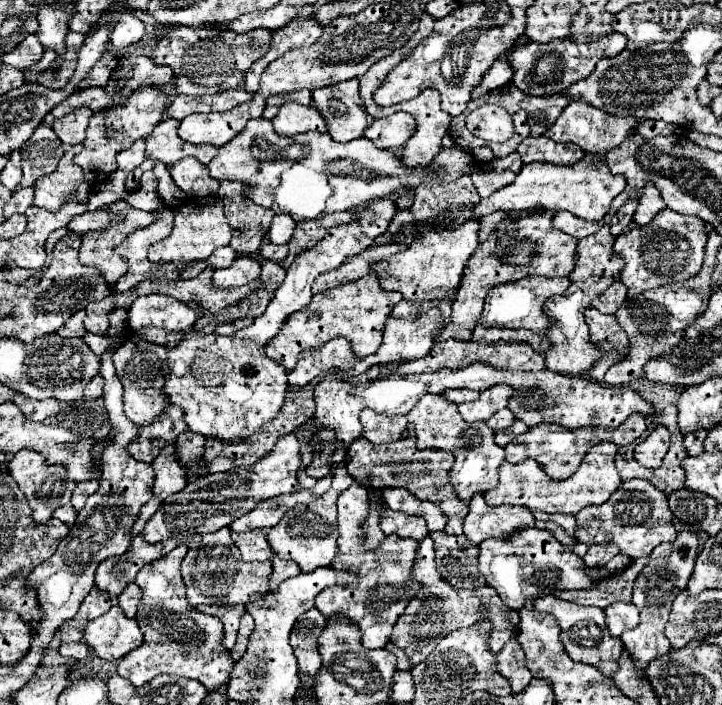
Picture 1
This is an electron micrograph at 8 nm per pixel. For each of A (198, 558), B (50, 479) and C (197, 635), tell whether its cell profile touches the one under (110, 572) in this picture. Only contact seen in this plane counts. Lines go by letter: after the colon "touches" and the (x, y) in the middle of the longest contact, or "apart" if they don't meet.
A: touches (199, 545)
B: apart
C: touches (159, 558)

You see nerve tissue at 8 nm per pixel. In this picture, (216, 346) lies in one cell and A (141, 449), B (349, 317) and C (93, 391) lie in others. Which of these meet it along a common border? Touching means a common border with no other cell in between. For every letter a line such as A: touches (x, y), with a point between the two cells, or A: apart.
A: touches (182, 409)
B: touches (277, 334)
C: apart

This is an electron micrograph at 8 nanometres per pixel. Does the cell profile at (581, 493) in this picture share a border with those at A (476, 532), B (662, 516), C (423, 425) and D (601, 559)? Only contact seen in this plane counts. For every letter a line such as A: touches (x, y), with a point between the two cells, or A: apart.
A: touches (501, 504)
B: touches (600, 504)
C: touches (497, 478)
D: apart

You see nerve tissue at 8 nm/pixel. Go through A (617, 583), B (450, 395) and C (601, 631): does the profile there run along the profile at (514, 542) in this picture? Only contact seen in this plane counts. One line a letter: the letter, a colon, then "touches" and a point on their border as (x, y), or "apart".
A: touches (574, 588)
B: apart
C: touches (543, 596)

